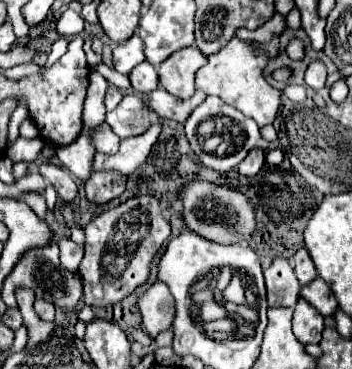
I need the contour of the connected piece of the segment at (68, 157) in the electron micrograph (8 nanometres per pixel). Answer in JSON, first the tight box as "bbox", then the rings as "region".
{"bbox":[57,129,95,181],"region":[[[83,129],[79,139],[75,139],[71,145],[57,147],[57,157],[63,163],[63,167],[67,167],[81,181],[87,181],[87,177],[91,175],[91,161],[95,153],[95,147],[91,145],[85,131],[87,129]]]}

